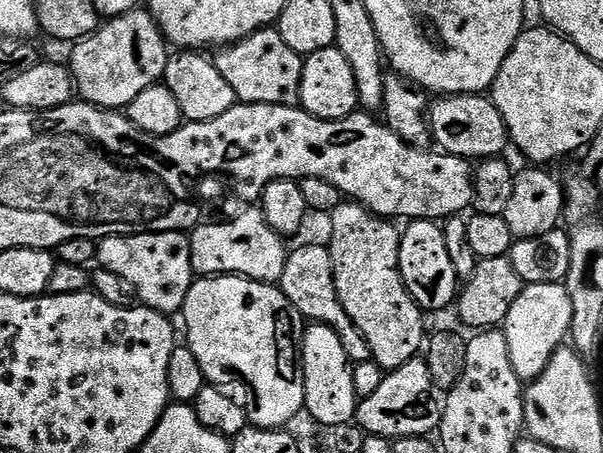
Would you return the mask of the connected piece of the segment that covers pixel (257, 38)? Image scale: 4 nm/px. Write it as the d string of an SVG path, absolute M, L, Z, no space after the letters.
M273 26L252 33L246 39L223 47L217 52L216 62L224 81L232 85L239 101L260 105L299 106L300 77L303 56L296 54L284 42L284 37Z

